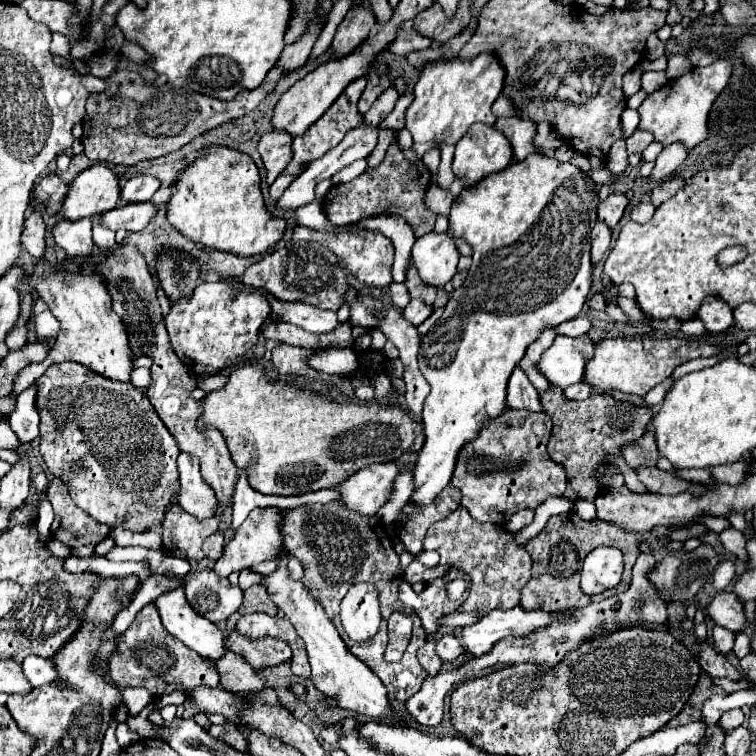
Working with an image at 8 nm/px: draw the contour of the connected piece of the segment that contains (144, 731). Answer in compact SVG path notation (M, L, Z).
M149 704L138 716L129 717L126 724L131 730L136 731L141 739L158 738L159 726L149 720L149 715L153 711L153 704Z

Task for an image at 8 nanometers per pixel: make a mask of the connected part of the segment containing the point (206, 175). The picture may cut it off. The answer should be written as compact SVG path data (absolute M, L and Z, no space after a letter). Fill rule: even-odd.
M212 145L206 151L208 153L204 153L194 163L190 163L186 167L186 171L182 173L174 195L166 203L168 221L176 229L180 229L182 235L186 235L194 243L200 243L200 245L210 247L210 249L228 251L228 253L242 255L242 257L266 253L276 241L282 239L282 235L286 231L286 221L282 217L274 217L266 209L266 203L264 203L264 197L262 197L262 191L260 191L258 167L254 165L250 155L222 147L222 145Z

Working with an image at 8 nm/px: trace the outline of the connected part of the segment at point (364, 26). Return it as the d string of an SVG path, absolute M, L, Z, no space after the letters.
M364 5L352 7L346 13L344 21L338 25L332 41L332 49L336 57L344 57L352 53L352 49L356 49L368 37L374 25L376 25L376 17L370 9L366 9Z

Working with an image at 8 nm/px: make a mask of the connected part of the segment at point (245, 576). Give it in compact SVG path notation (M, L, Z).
M246 569L246 571L240 573L240 587L242 587L242 589L246 589L248 585L256 585L256 583L258 583L258 585L262 583L262 575L260 575L260 573L252 573L250 569Z

